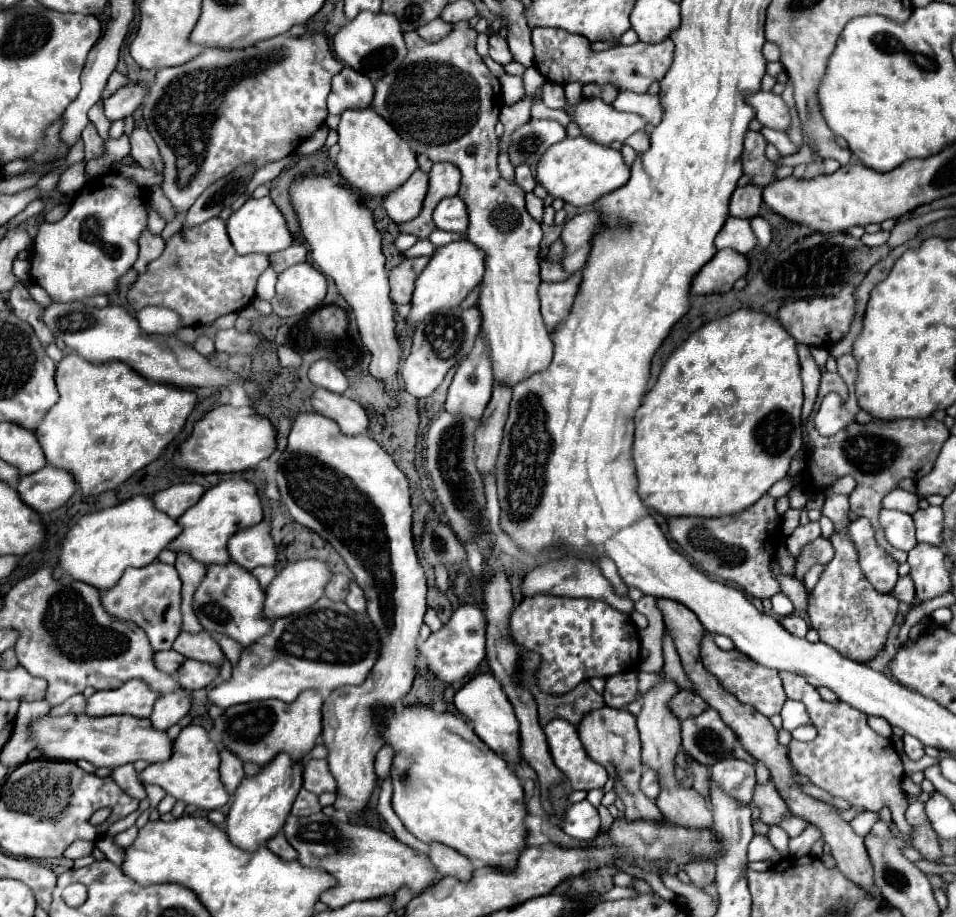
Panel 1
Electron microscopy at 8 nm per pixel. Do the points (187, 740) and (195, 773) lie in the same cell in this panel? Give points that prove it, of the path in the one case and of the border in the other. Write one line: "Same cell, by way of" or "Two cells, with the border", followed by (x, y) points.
Same cell, by way of (189, 750), (197, 761)

